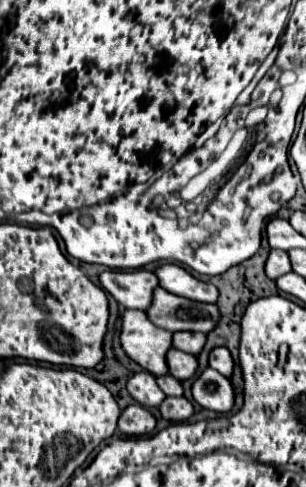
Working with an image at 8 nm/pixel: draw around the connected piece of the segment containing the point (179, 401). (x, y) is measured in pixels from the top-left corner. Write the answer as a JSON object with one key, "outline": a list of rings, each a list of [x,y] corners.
{"outline":[[[165,397],[159,411],[167,421],[187,421],[193,413],[193,405],[185,397]]]}

